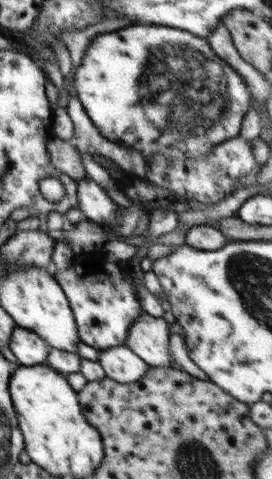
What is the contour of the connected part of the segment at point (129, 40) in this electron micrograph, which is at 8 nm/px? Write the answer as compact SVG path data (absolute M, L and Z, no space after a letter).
M131 24L94 37L73 82L86 114L100 134L110 142L139 150L145 158L150 158L150 148L160 138L158 128L169 127L172 122L172 128L187 134L182 144L194 144L194 158L203 156L224 140L240 136L242 121L254 104L244 78L214 52L206 39L162 25Z

